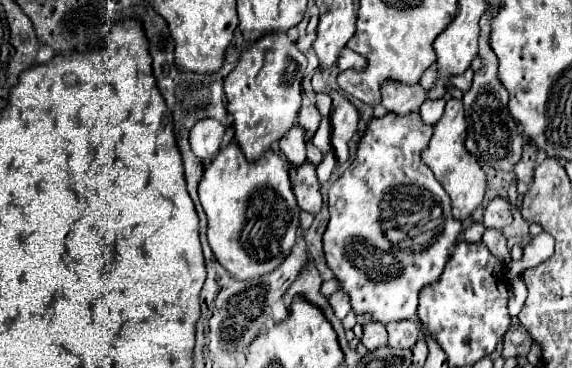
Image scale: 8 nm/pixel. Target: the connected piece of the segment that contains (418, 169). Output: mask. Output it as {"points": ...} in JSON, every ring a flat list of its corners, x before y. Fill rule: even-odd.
{"points":[[389,112,383,118,373,118,363,138,359,140,355,160,329,190,331,220,323,234,323,250,325,250,327,266,341,282,341,288,351,296,351,306,355,314,365,314,369,320,377,320,383,324,397,320,413,320,417,312,419,290,441,276,451,256,451,246,457,244,457,236,461,234,461,222,451,216,447,192,437,182,433,172,421,162,421,152,427,148,431,134,433,134,433,126,425,124,417,112,407,116],[395,214,407,216,407,222,413,224,411,228,407,228,407,248,403,244,401,246,393,244,387,236,387,222],[423,240,435,240,435,242,431,242,423,250,413,250,413,248,421,248,419,244,423,244]]}

